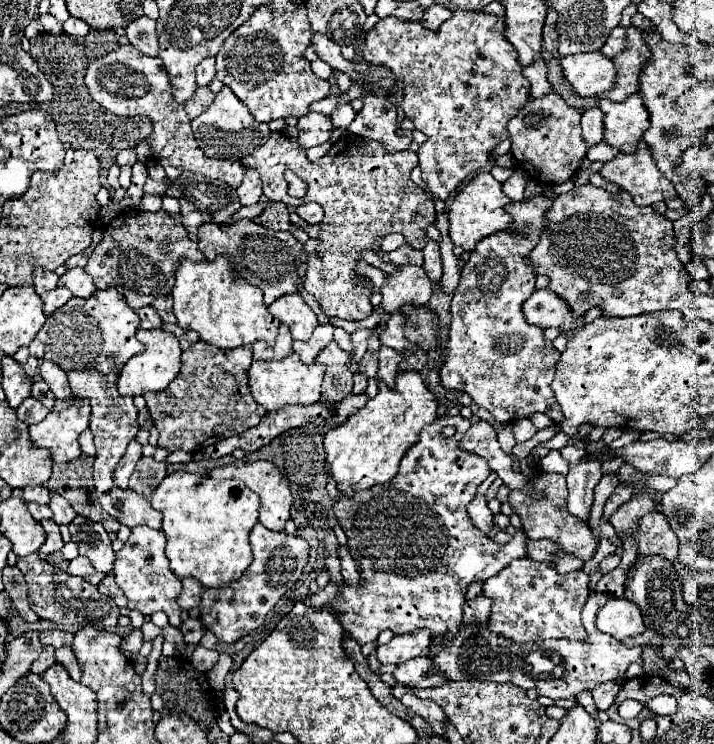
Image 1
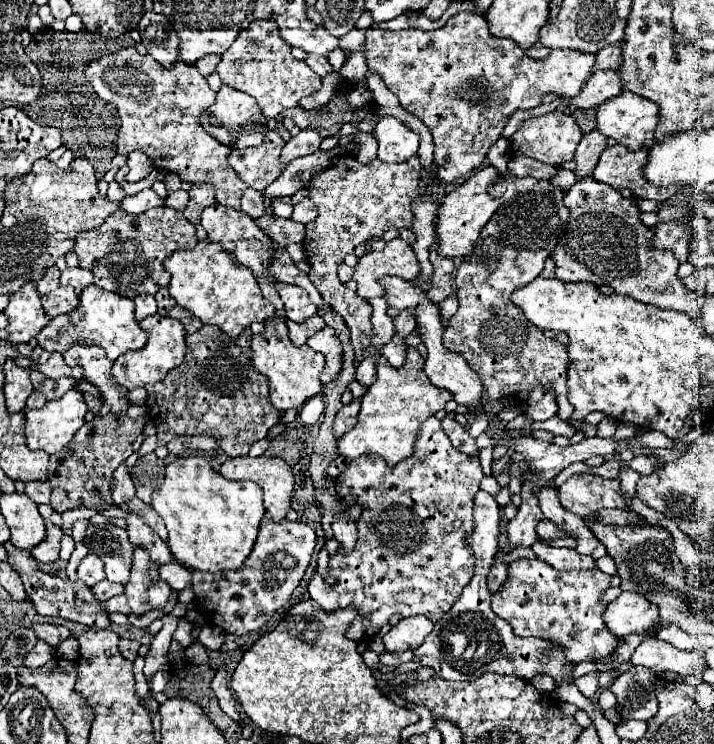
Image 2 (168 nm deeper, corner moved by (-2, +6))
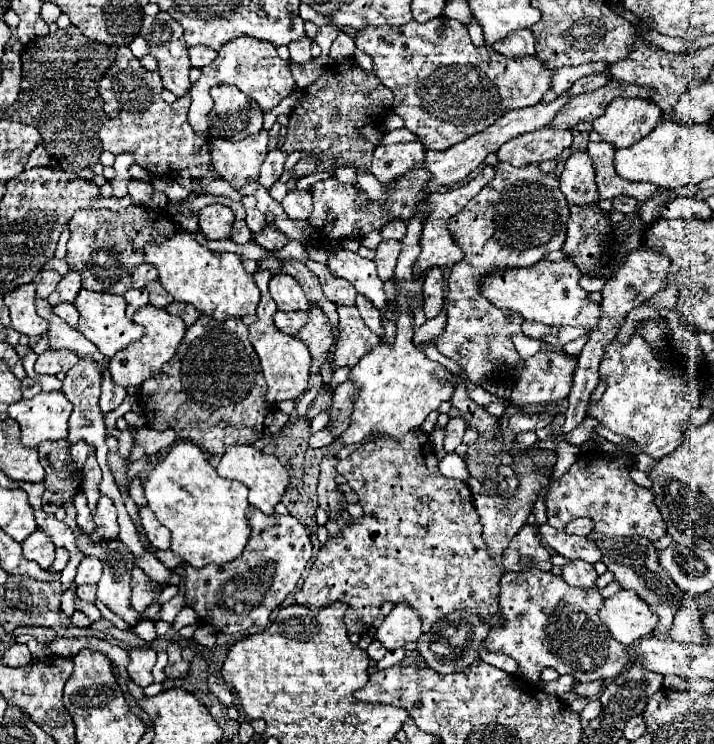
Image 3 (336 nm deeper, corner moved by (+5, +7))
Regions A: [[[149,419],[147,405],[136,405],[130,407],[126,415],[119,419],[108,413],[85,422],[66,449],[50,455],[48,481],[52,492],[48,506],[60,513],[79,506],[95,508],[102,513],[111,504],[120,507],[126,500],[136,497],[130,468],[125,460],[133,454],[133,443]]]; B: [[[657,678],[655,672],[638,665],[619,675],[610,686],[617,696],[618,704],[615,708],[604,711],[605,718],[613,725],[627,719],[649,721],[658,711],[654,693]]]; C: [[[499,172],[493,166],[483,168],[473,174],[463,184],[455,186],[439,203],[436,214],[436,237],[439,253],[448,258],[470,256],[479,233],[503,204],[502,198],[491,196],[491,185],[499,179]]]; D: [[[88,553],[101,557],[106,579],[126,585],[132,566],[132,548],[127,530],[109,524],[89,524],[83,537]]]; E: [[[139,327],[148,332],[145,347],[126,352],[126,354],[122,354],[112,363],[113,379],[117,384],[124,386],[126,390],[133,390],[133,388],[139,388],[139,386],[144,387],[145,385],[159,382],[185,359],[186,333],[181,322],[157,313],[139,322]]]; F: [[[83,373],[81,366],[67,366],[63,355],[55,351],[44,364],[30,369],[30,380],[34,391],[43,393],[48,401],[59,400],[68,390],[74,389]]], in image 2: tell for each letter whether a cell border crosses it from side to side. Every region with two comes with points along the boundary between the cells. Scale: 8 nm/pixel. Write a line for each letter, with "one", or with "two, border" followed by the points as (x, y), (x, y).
A: two, border (124, 462), (112, 472), (109, 487), (111, 503)
B: one
C: one
D: one
E: one
F: two, border (36, 368), (54, 379), (67, 376), (72, 377), (76, 381)

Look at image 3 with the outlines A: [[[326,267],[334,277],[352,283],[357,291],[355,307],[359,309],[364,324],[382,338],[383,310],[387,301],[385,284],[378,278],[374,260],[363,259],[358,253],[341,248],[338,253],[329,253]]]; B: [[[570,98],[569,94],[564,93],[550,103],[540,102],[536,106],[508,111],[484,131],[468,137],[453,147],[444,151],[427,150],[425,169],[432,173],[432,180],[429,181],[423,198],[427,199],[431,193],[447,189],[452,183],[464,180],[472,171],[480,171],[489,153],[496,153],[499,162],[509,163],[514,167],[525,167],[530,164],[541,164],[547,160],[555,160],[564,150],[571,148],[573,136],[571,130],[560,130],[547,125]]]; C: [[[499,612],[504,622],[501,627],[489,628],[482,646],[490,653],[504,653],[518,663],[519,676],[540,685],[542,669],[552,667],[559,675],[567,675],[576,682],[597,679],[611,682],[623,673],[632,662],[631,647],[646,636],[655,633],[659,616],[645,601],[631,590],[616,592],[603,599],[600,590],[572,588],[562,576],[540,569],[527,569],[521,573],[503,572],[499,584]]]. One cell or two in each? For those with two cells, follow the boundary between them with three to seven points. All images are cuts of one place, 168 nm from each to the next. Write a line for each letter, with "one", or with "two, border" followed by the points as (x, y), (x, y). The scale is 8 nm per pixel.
A: two, border (357, 294), (363, 294), (382, 311)
B: two, border (546, 126), (514, 136), (495, 152)
C: two, border (604, 599), (598, 612), (599, 619), (618, 641), (629, 648)

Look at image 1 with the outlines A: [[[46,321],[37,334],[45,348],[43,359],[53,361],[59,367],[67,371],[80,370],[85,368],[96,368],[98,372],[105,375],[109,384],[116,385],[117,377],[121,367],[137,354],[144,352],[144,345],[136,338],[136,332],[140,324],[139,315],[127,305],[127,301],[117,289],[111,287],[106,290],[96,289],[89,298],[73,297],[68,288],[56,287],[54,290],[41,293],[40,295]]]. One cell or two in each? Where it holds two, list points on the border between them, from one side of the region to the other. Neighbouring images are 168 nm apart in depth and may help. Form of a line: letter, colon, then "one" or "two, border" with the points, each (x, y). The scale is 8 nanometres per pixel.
A: two, border (72, 297), (59, 308), (46, 317)

